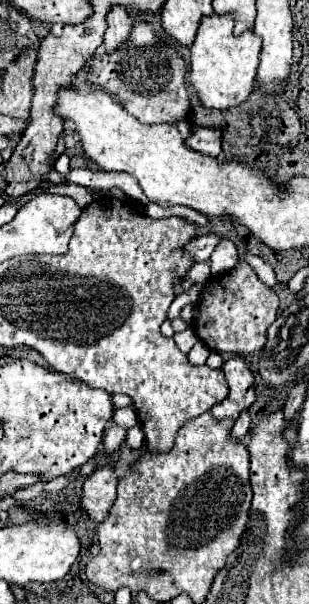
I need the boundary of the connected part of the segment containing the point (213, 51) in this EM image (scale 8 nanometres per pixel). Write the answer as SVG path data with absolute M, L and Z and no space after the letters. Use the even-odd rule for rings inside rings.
M206 16L200 22L196 40L190 48L190 84L204 108L230 110L240 106L254 88L254 74L260 62L260 38L254 38L252 30L242 36L232 34L234 20L230 16L216 18Z

